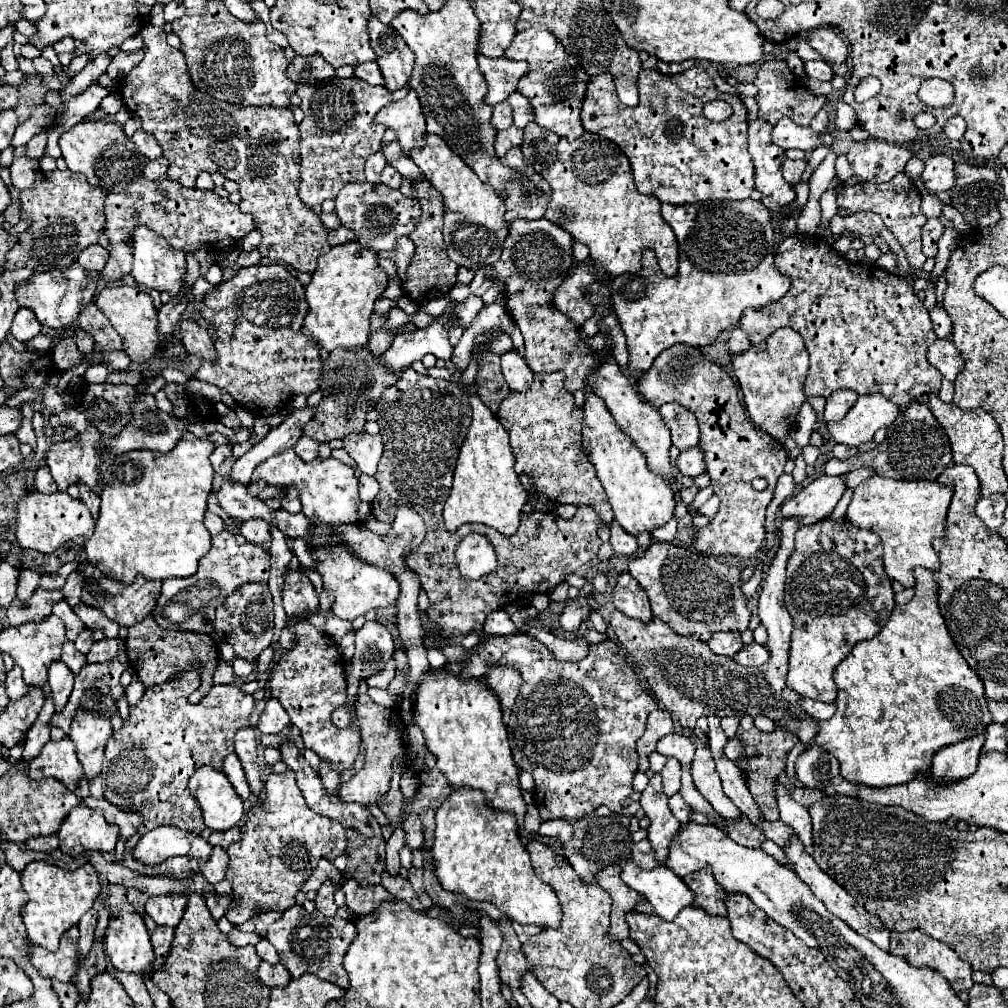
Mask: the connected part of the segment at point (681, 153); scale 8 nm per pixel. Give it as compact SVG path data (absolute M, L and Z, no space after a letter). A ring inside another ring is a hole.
M698 66L676 76L668 76L658 70L642 70L636 84L640 92L640 104L636 108L628 108L622 102L618 102L614 76L610 72L592 76L588 82L586 100L582 104L582 126L588 132L604 136L622 148L622 152L628 156L632 164L632 174L638 192L656 196L660 202L668 202L668 204L692 204L692 202L722 200L722 198L728 200L750 198L750 192L754 190L754 168L746 148L748 114L742 100L734 94L720 92L712 82L712 78ZM712 98L724 98L726 102L730 102L732 116L728 120L710 122L702 114L704 102Z

